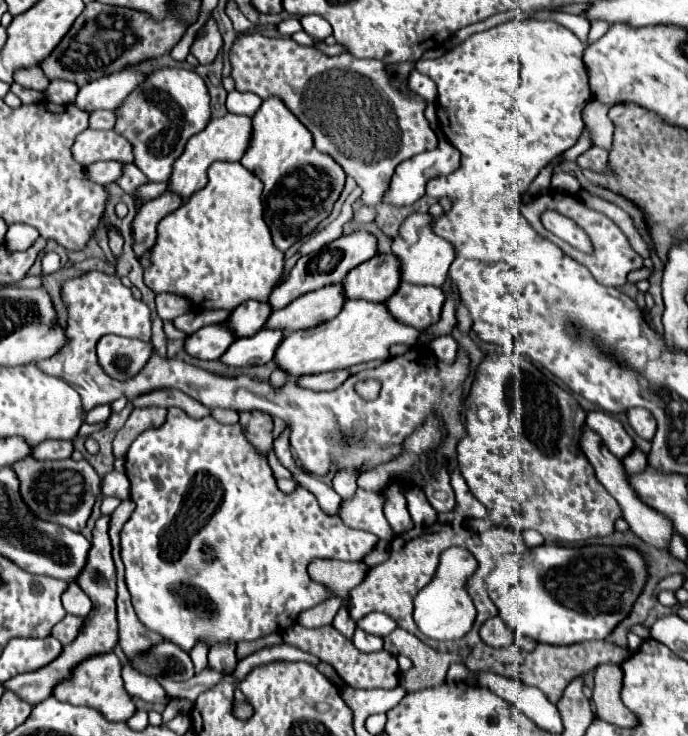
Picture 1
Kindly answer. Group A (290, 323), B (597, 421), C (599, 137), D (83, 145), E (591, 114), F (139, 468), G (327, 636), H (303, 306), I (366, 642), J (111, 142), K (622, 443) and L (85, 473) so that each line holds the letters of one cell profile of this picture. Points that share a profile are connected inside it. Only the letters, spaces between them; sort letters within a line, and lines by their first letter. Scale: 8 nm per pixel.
A H
B K
C E
D J
F
G
I
L

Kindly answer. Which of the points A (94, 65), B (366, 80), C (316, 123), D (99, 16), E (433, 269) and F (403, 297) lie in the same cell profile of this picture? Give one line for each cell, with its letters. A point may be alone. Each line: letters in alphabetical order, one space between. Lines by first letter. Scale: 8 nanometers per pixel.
A D
B C
E
F

